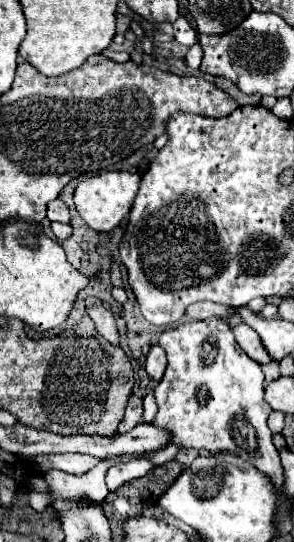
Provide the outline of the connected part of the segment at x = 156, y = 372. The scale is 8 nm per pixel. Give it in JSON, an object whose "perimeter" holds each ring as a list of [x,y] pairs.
{"perimeter":[[[151,346],[149,354],[145,358],[145,370],[147,370],[147,374],[153,380],[161,380],[163,378],[163,372],[165,372],[165,366],[167,366],[167,358],[165,358],[163,348]]]}

